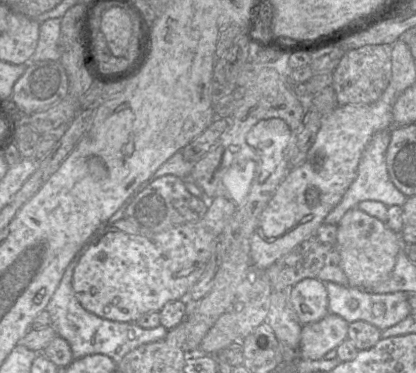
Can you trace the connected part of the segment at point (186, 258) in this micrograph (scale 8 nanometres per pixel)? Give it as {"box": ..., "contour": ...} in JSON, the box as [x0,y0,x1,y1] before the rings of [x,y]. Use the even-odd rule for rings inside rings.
{"box":[72,195,237,321],"contour":[[[232,195],[218,196],[213,199],[204,217],[192,223],[185,223],[162,232],[142,232],[126,219],[104,226],[89,242],[88,249],[80,258],[73,271],[72,288],[84,309],[111,321],[136,321],[150,312],[159,312],[171,301],[186,299],[189,290],[199,279],[211,257],[212,251],[225,226],[237,209]]]}

